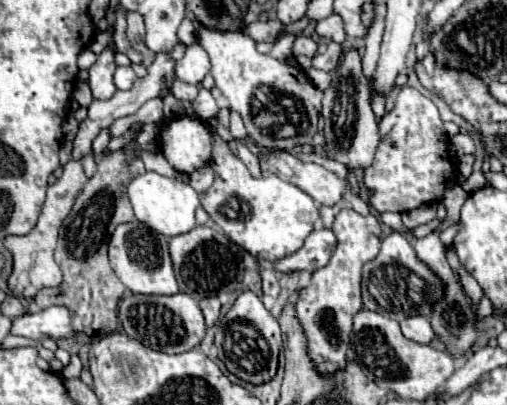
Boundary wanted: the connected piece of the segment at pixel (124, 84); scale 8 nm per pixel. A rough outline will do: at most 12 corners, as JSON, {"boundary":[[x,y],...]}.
{"boundary":[[118,67],[114,85],[118,89],[130,89],[136,81],[132,67]]}

